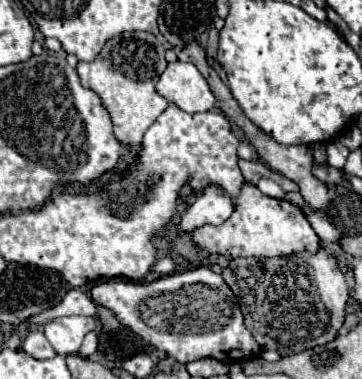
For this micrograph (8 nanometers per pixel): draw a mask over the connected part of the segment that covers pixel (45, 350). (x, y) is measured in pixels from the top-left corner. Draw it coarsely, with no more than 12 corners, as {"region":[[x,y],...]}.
{"region":[[31,331],[21,347],[35,359],[51,359],[55,351],[41,331]]}

